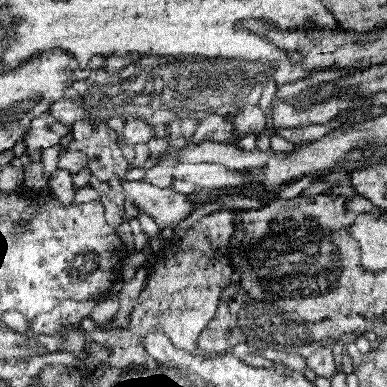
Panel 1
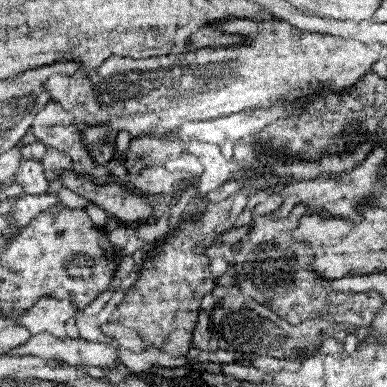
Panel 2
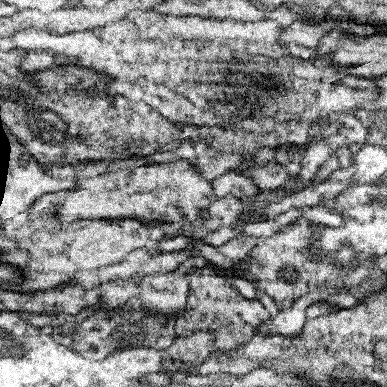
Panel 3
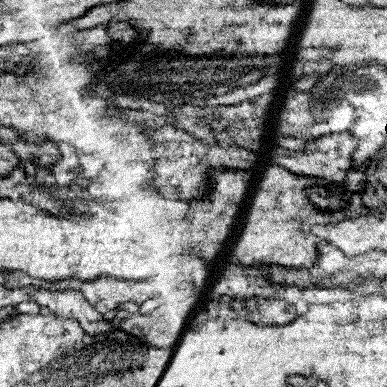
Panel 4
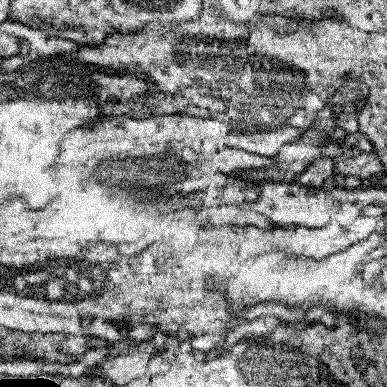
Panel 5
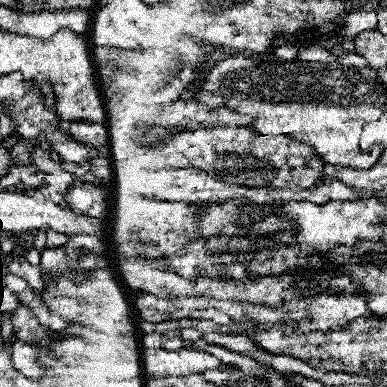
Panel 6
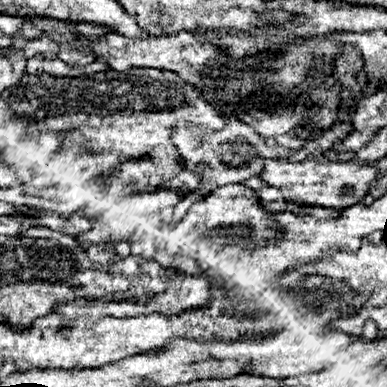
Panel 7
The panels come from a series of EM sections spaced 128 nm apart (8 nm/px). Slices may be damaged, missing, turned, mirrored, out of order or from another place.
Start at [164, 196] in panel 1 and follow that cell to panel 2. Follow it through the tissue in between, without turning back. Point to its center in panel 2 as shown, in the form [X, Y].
[122, 203]

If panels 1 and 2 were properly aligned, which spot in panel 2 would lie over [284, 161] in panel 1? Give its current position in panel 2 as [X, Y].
[268, 167]

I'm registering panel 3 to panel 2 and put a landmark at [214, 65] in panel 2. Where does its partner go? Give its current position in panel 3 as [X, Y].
[183, 60]

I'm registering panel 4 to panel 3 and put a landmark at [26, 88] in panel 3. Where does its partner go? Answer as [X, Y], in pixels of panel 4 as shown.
[347, 77]

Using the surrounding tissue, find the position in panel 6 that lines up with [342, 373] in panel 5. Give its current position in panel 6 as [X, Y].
[48, 371]

